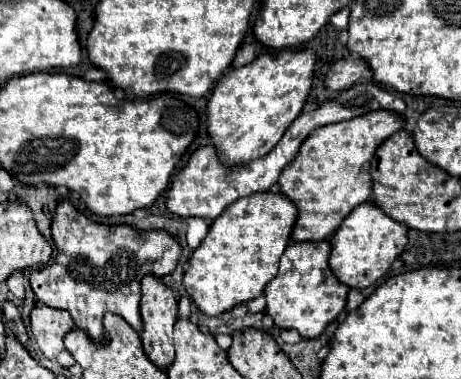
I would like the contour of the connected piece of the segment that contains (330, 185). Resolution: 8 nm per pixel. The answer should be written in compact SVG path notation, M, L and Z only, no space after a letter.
M377 110L315 130L303 142L297 158L279 176L281 192L287 194L287 198L291 198L299 208L291 238L297 242L331 238L351 210L371 198L373 184L369 170L377 146L403 128L405 118L389 110Z

